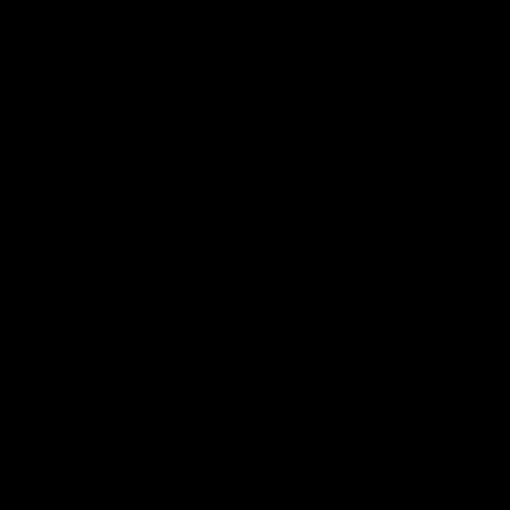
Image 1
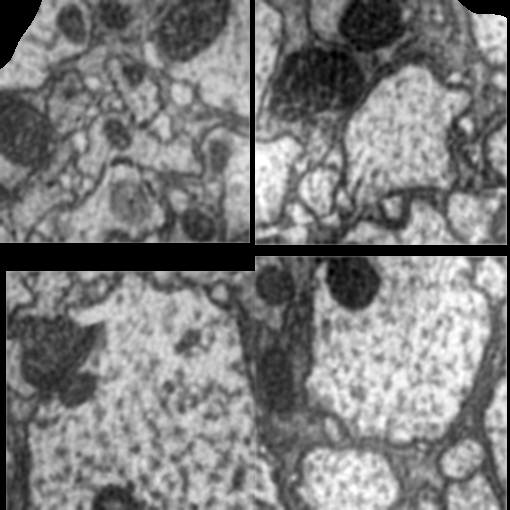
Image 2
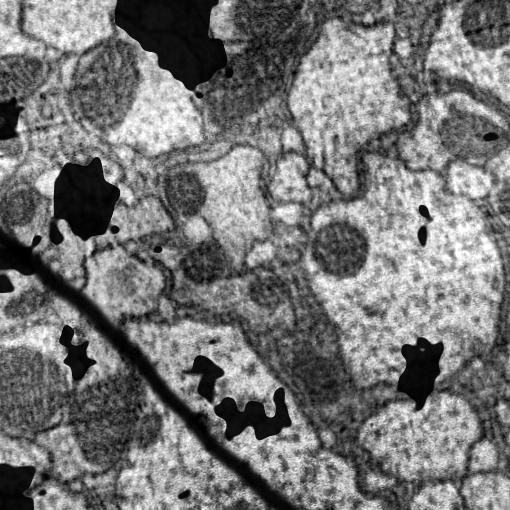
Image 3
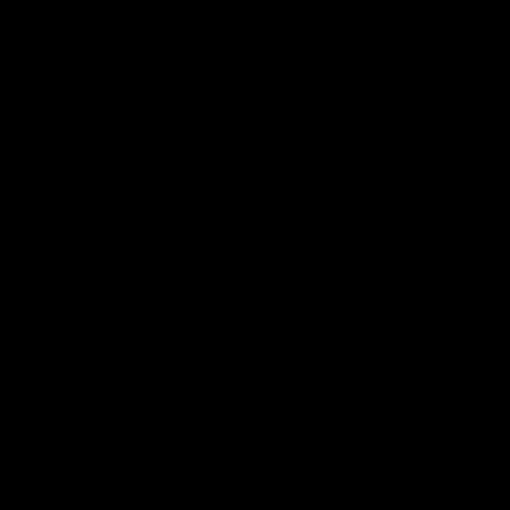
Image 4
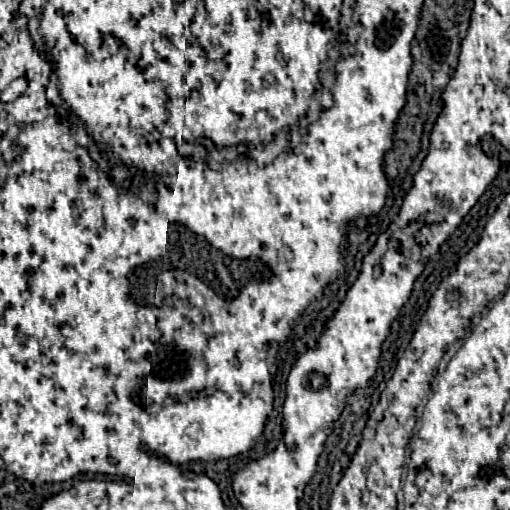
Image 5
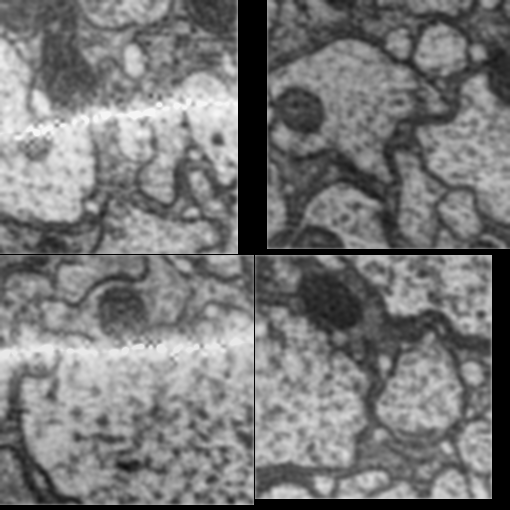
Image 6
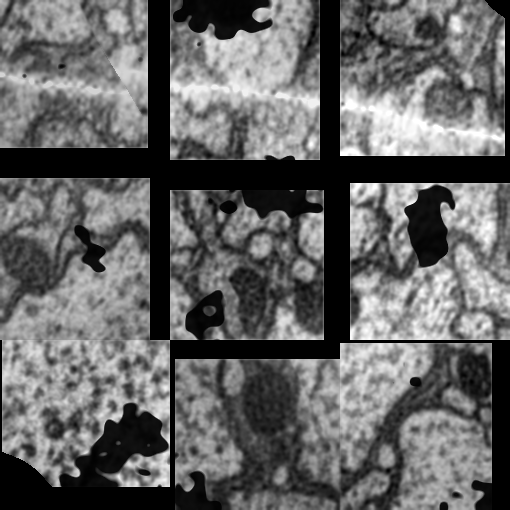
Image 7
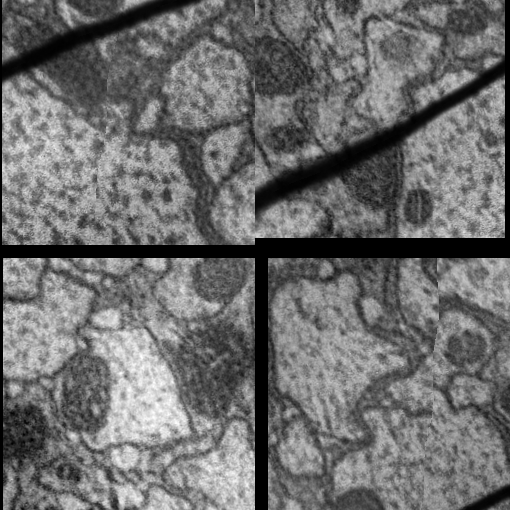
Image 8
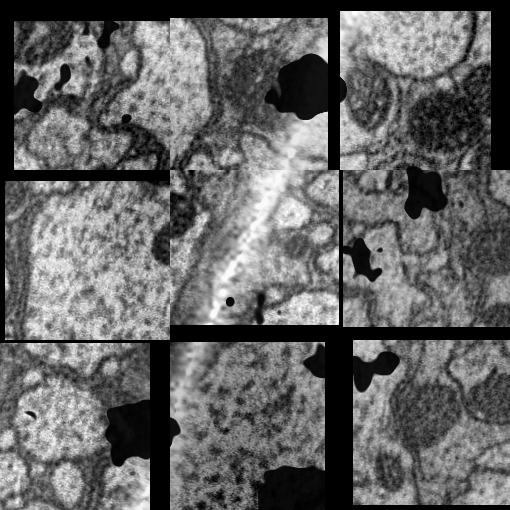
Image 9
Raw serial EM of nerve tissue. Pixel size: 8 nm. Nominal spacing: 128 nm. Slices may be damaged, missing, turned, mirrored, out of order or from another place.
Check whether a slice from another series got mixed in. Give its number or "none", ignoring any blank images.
5

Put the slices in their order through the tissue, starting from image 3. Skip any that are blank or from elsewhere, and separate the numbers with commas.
3, 2, 8, 9, 6, 7

